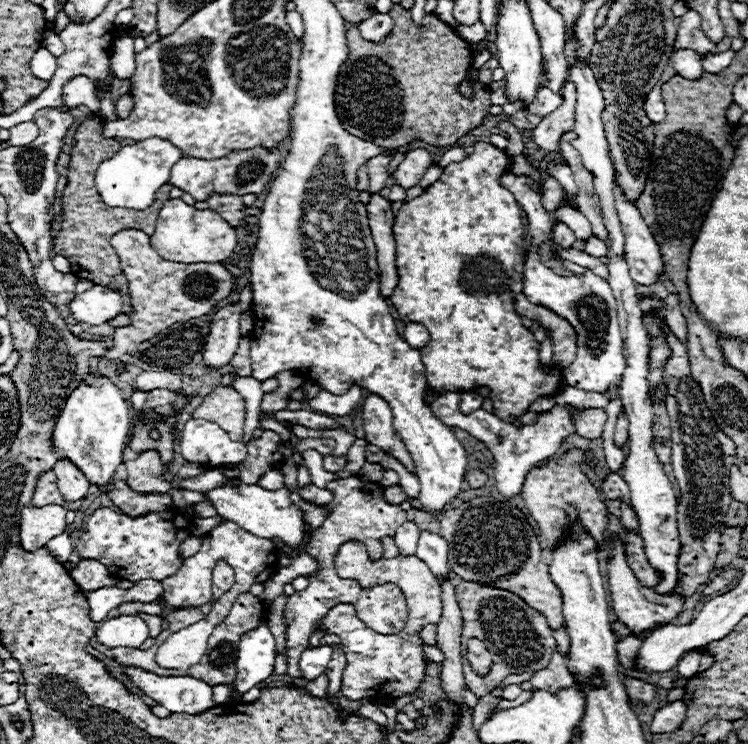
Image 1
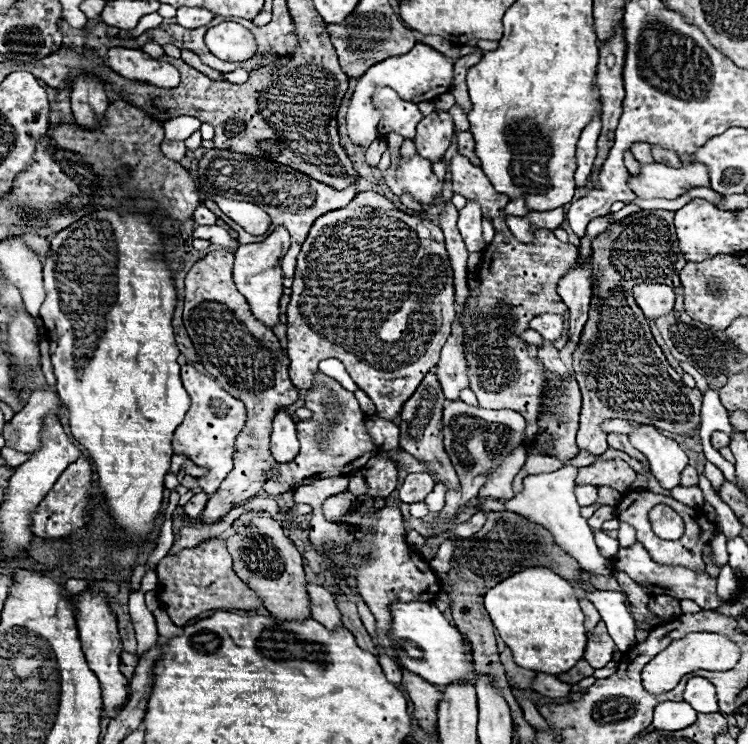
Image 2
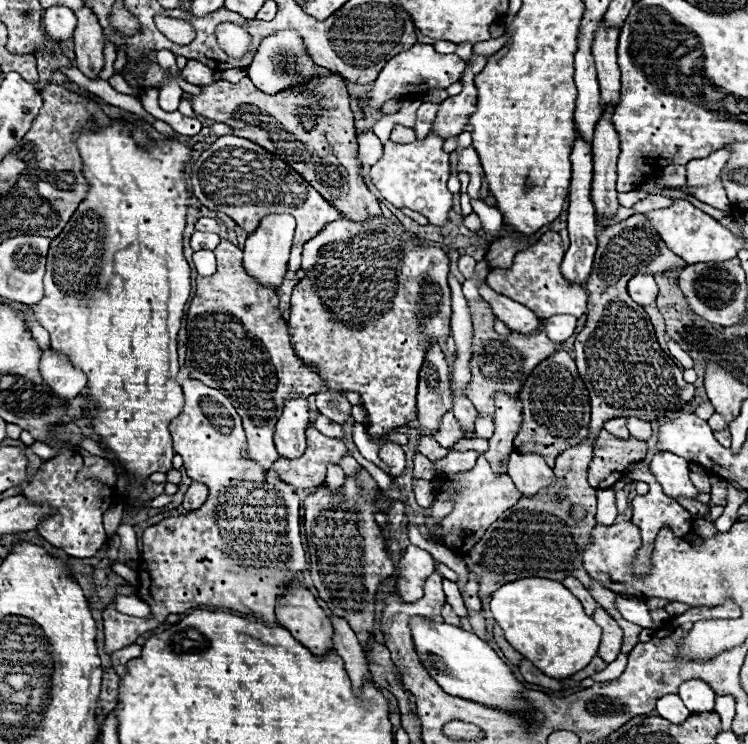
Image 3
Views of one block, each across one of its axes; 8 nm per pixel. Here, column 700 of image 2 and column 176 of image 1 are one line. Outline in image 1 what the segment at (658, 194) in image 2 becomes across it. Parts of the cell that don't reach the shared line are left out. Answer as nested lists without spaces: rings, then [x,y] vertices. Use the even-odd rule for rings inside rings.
[[[254,146],[248,150],[236,150],[230,152],[224,158],[214,158],[214,160],[200,160],[200,158],[182,158],[174,168],[170,170],[170,184],[192,194],[196,202],[208,200],[212,194],[262,194],[268,184],[274,178],[274,172],[278,170],[282,162],[280,146],[268,150],[264,146]]]

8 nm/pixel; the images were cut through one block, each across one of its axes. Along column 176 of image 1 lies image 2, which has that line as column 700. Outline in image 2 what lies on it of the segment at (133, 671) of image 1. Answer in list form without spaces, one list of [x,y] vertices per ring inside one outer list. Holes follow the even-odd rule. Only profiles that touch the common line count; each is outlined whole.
[[[694,676],[694,678],[688,680],[686,690],[684,690],[684,702],[688,702],[700,714],[708,714],[708,712],[716,712],[718,710],[716,690],[702,676]]]

